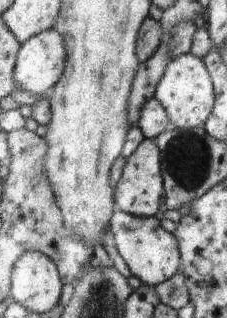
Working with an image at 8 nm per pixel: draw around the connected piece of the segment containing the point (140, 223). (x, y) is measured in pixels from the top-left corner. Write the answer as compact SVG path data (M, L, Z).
M119 211L119 216L111 216L109 224L115 240L115 248L127 264L131 274L143 284L157 286L169 280L179 270L179 248L175 236L165 232L158 217L143 218Z

